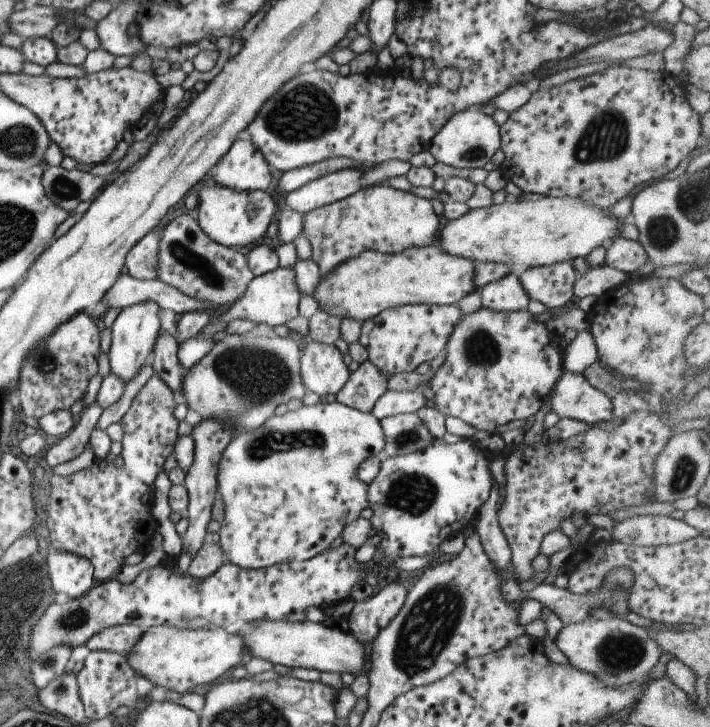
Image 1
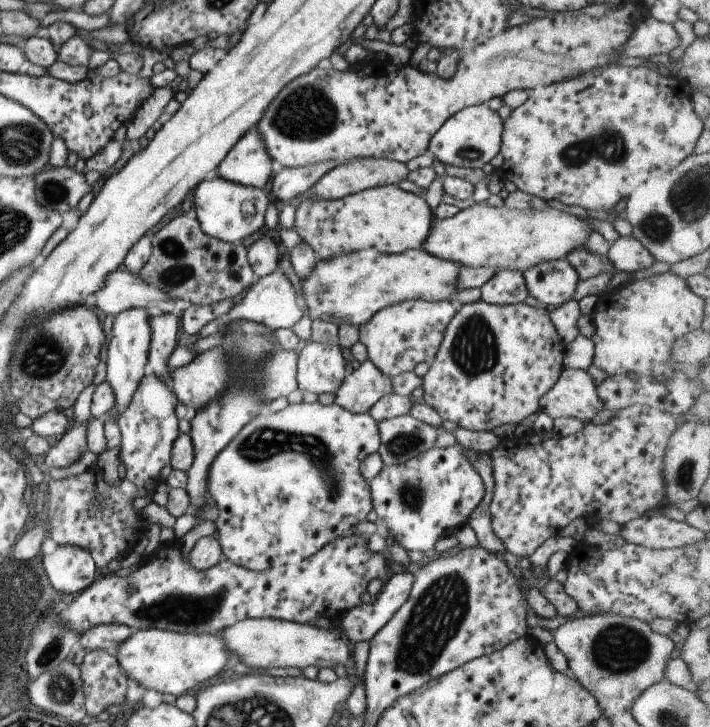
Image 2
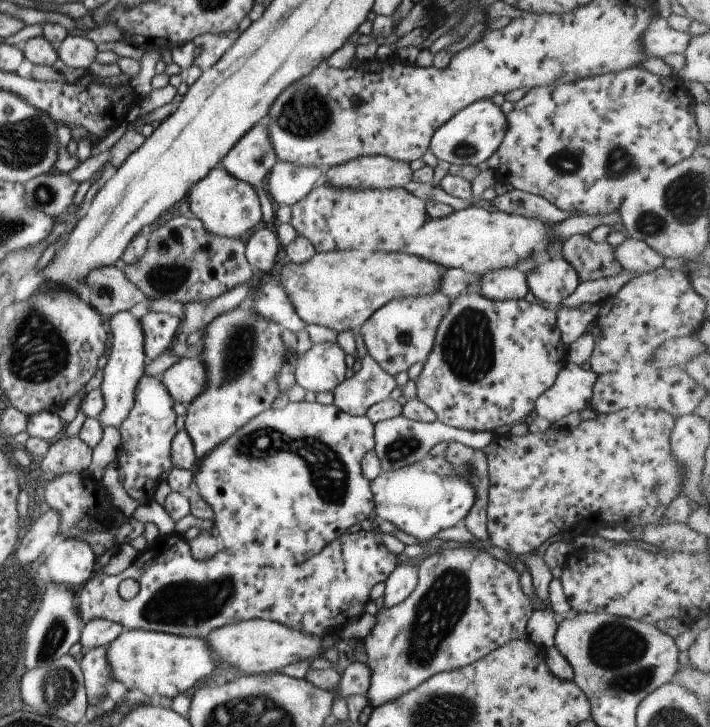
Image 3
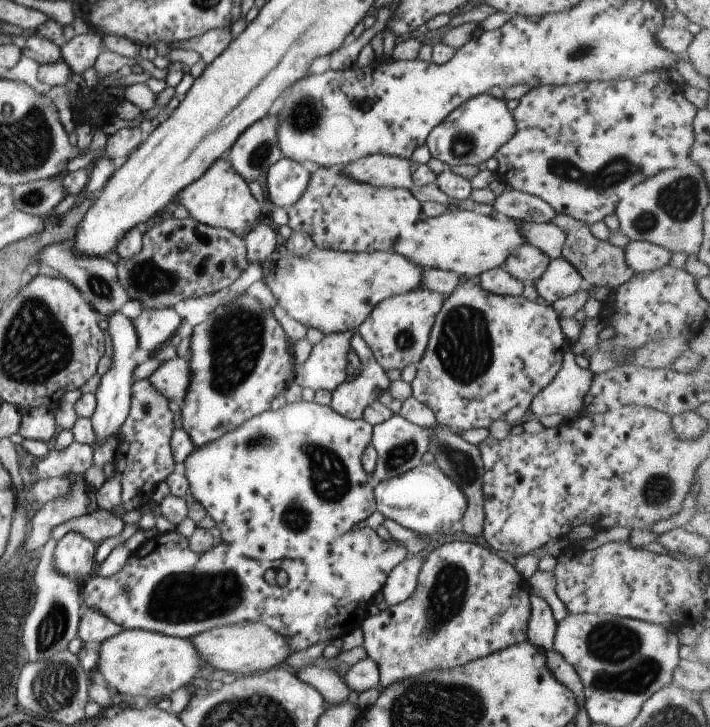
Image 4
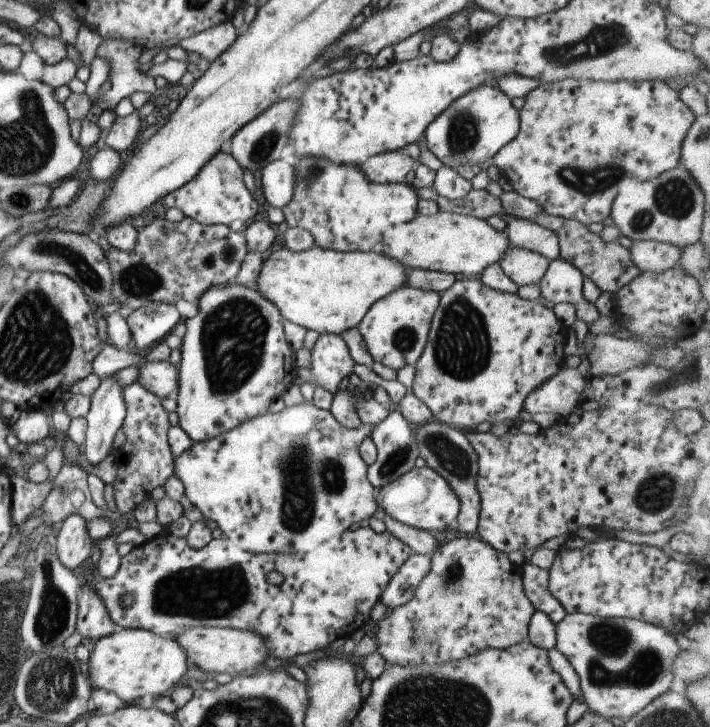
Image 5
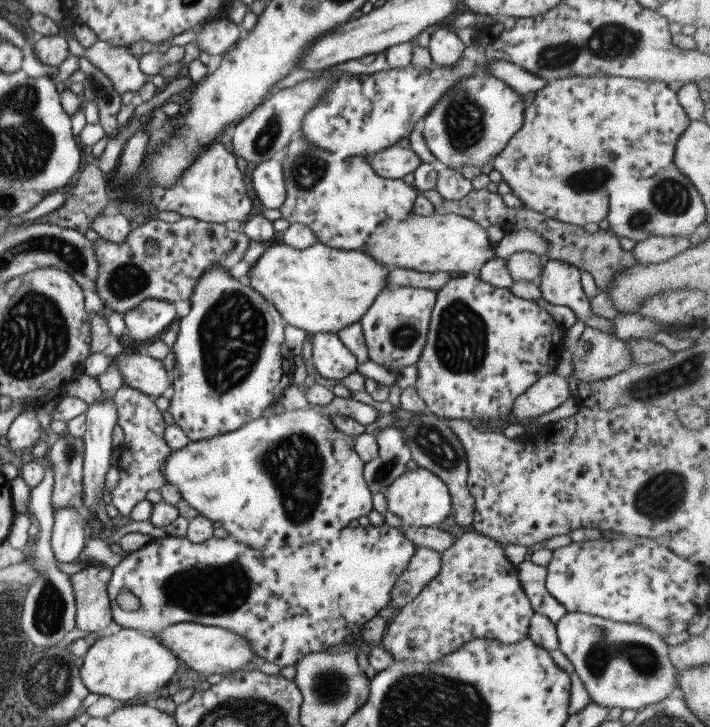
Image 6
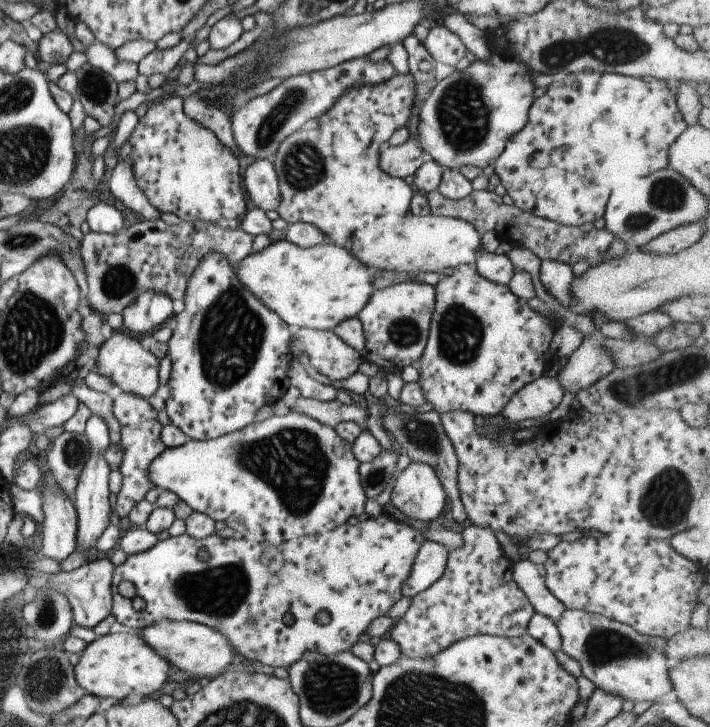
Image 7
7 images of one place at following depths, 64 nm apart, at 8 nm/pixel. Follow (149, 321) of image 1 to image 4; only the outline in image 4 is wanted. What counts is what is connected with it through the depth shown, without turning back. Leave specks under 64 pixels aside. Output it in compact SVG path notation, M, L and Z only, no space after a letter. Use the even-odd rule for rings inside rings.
M115 311L109 315L107 322L108 325L105 329L107 347L108 353L113 360L111 368L100 376L98 387L93 393L96 403L92 415L88 418L94 432L94 446L90 447L92 452L93 448L97 448L104 443L107 438L116 435L119 427L123 424L125 418L127 418L130 407L130 386L133 382L132 372L134 371L134 366L143 357L137 348L138 338L135 334L134 326L127 317Z

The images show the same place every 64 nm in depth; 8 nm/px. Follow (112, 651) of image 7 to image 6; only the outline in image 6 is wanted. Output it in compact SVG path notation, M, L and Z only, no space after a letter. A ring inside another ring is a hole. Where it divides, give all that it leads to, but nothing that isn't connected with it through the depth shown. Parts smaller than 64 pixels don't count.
M120 629L117 634L100 636L90 642L78 673L83 686L89 693L110 696L125 704L136 702L154 692L175 678L177 657L152 636L143 636L136 630Z

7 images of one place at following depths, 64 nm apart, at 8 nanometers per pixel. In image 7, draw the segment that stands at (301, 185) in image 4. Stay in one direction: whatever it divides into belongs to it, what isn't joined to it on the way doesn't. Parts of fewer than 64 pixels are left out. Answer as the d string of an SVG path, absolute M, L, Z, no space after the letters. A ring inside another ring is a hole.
M254 159L244 171L242 184L249 200L262 211L276 210L280 201L277 175L270 159Z

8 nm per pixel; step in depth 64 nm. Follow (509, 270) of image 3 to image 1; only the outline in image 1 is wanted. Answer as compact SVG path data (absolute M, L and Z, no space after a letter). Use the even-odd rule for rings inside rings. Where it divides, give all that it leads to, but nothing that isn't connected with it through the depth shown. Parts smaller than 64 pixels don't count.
M515 271L484 284L479 296L480 306L494 311L520 311L530 301Z

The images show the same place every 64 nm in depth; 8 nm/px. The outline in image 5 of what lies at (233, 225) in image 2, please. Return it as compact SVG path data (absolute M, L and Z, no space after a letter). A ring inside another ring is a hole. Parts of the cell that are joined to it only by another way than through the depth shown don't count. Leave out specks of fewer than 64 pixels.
M219 149L191 180L165 195L160 202L166 210L177 208L185 217L193 218L202 225L221 223L229 226L230 222L237 220L245 227L257 212L257 202L245 187L241 175L242 168L235 159Z

